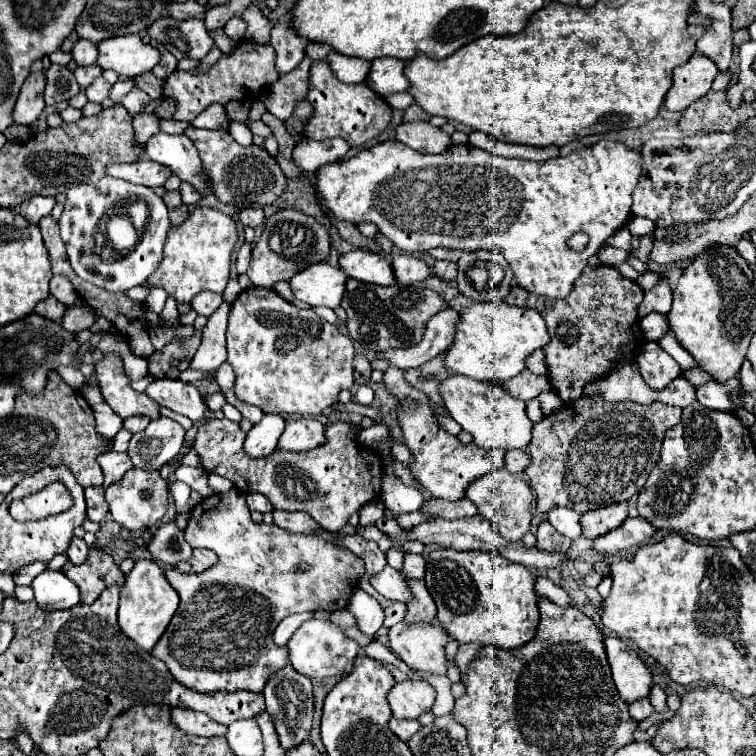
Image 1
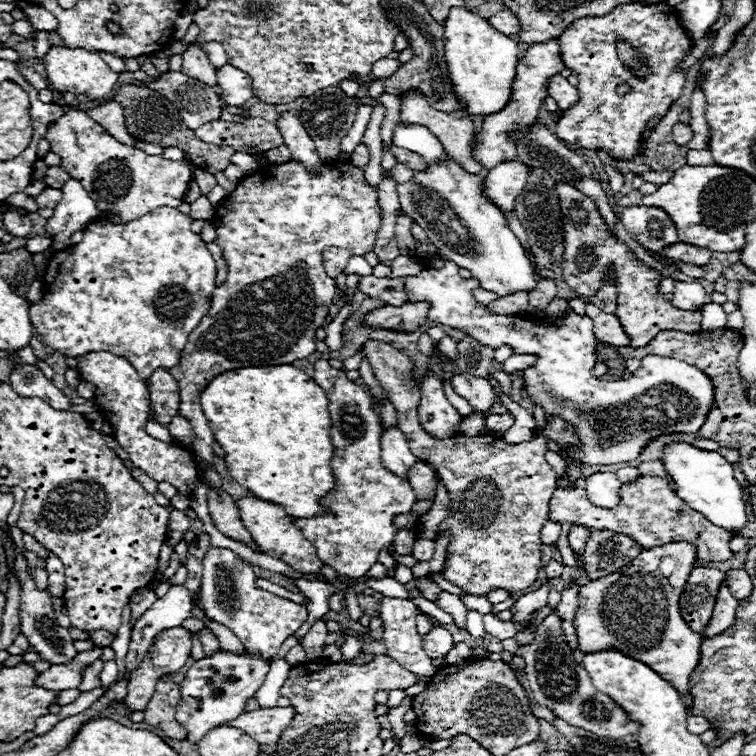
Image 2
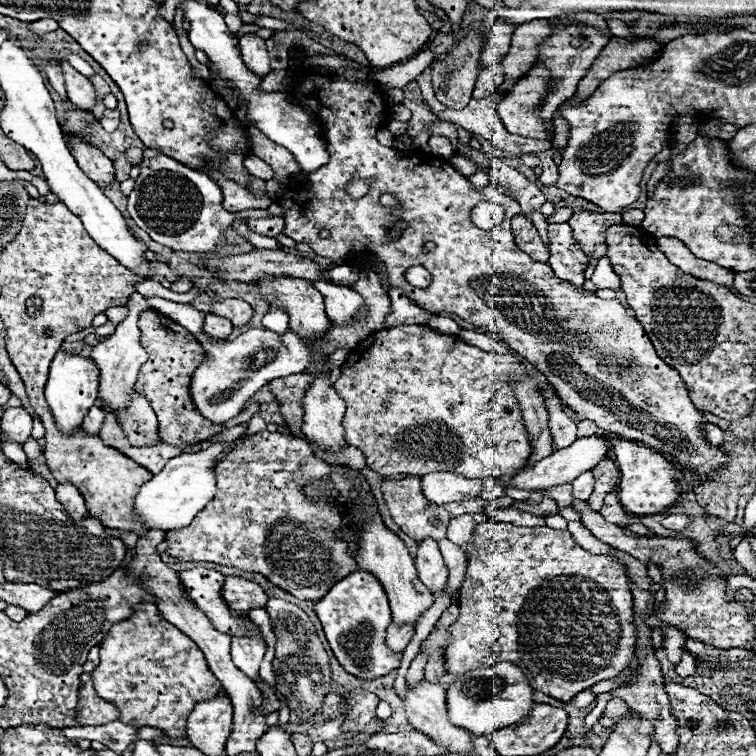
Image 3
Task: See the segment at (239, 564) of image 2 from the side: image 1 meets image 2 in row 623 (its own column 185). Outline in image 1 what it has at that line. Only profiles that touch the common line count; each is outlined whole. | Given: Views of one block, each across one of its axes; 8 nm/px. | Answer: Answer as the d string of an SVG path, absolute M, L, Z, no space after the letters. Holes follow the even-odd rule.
M196 206L188 218L180 226L170 226L168 238L164 244L164 258L156 272L146 280L148 288L164 288L168 296L172 296L178 304L190 300L202 292L224 292L228 284L228 270L230 270L230 252L236 244L236 226L230 216L222 214L214 208Z

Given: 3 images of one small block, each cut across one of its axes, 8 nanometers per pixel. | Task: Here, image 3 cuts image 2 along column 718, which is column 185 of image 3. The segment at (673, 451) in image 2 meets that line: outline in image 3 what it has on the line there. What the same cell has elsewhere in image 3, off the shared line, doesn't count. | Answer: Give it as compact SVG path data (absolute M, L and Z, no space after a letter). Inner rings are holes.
M253 417L248 422L248 428L241 438L224 444L212 444L208 450L196 452L196 454L180 454L174 456L166 468L158 474L154 474L152 480L142 484L136 500L134 500L134 512L140 522L144 522L148 528L160 528L164 532L184 528L188 526L194 516L214 498L216 492L216 480L214 480L214 466L216 456L226 450L234 449L242 438L266 430L267 424L261 417Z

